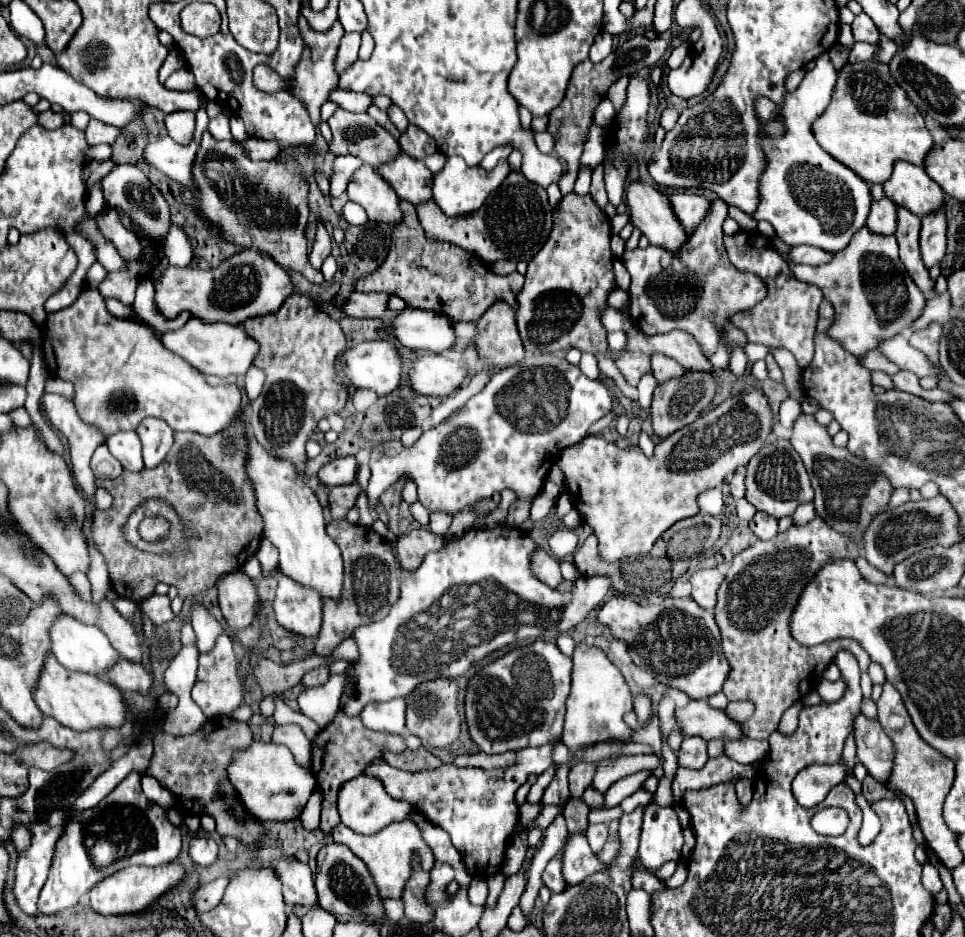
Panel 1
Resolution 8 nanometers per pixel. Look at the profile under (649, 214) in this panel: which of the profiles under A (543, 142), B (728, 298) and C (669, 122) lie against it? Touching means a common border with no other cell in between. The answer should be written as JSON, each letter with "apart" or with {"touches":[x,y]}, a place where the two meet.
{"A":"apart","B":{"touches":[670,250]},"C":"apart"}

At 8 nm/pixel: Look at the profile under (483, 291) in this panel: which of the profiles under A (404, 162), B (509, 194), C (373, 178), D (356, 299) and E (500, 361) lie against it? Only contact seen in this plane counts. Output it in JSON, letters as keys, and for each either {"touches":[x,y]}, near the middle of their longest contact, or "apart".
{"A":{"touches":[408,201]},"B":{"touches":[446,240]},"C":{"touches":[401,213]},"D":{"touches":[372,291]},"E":{"touches":[493,305]}}

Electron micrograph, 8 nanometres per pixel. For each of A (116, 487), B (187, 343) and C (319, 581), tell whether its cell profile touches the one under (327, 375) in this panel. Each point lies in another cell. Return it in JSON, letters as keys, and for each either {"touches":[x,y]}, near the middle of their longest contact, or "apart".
{"A":{"touches":[247,422]},"B":{"touches":[254,341]},"C":{"touches":[273,453]}}

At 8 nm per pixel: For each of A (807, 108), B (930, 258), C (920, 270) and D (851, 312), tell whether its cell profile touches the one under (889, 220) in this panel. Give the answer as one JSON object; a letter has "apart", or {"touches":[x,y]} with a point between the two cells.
{"A":{"touches":[869,213]},"B":"apart","C":{"touches":[897,220]},"D":{"touches":[876,232]}}

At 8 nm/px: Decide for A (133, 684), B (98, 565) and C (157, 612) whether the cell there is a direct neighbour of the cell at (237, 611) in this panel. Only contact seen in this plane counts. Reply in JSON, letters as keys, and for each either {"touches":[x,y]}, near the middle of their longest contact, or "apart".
{"A":"apart","B":"apart","C":"apart"}

